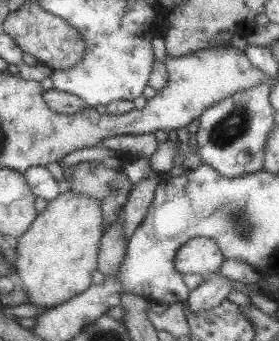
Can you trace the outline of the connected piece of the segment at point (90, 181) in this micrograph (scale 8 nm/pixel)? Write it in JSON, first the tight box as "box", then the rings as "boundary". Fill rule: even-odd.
{"box":[62,161,132,228],"boundary":[[[98,161],[78,162],[75,169],[63,178],[62,185],[77,194],[87,194],[89,198],[100,202],[104,228],[115,222],[115,218],[122,212],[132,188],[123,173],[122,165],[107,168]]]}

